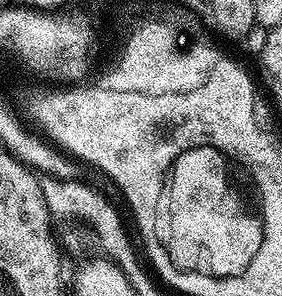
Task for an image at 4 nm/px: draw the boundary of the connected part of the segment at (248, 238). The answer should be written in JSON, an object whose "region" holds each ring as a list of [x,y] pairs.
{"region":[[[191,145],[177,153],[173,207],[155,207],[149,229],[181,277],[243,279],[259,247],[259,207],[250,198],[241,201],[233,193],[229,157],[219,159],[217,153]]]}

